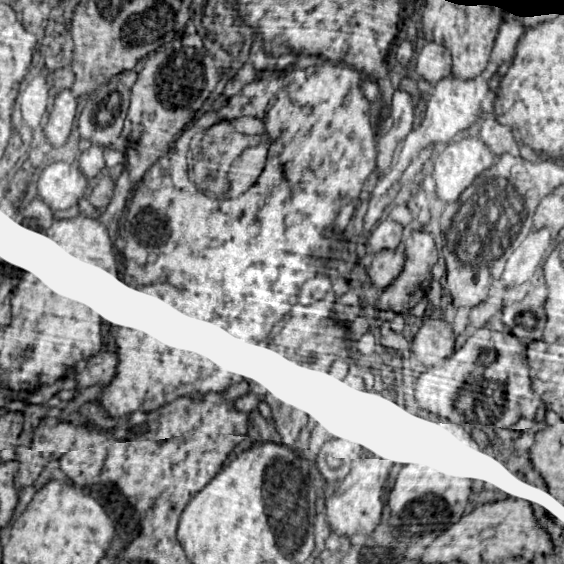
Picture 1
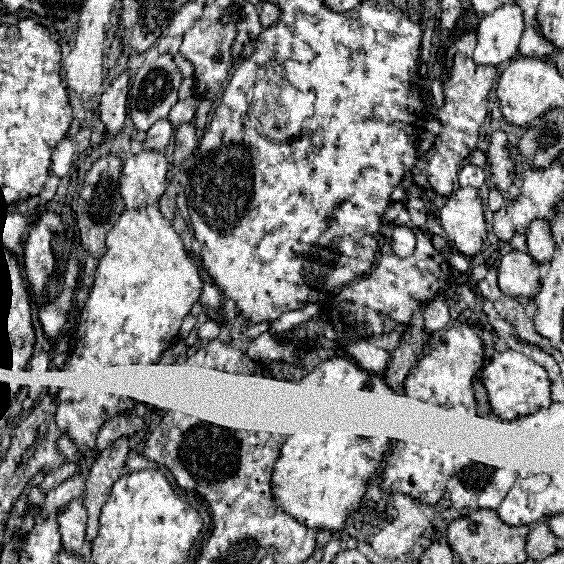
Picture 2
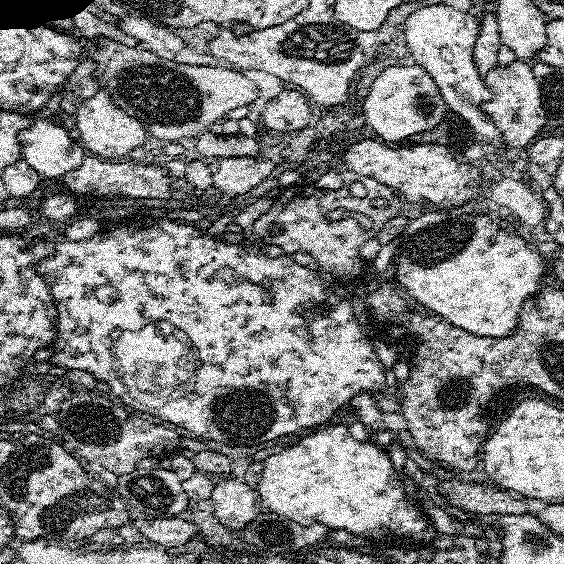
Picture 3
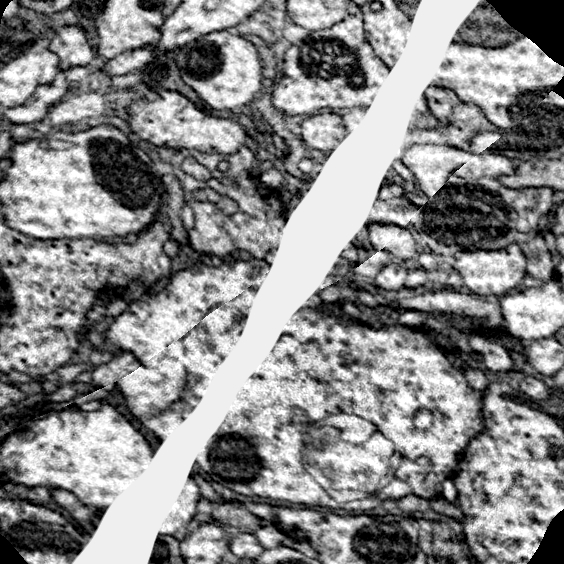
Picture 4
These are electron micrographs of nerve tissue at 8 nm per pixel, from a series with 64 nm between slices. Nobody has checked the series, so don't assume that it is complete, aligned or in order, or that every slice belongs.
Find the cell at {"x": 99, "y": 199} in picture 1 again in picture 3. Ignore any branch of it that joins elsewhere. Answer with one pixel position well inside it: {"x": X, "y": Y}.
{"x": 210, "y": 461}

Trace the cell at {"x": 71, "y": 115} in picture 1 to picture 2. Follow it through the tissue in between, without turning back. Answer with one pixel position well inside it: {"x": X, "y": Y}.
{"x": 114, "y": 102}

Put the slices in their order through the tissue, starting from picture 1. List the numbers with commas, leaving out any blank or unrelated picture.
1, 4, 3, 2

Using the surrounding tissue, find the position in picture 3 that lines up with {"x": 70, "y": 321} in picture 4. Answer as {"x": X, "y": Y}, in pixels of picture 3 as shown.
{"x": 426, "y": 396}

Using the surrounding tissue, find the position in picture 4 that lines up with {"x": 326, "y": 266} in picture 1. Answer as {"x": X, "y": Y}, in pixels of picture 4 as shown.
{"x": 326, "y": 306}

